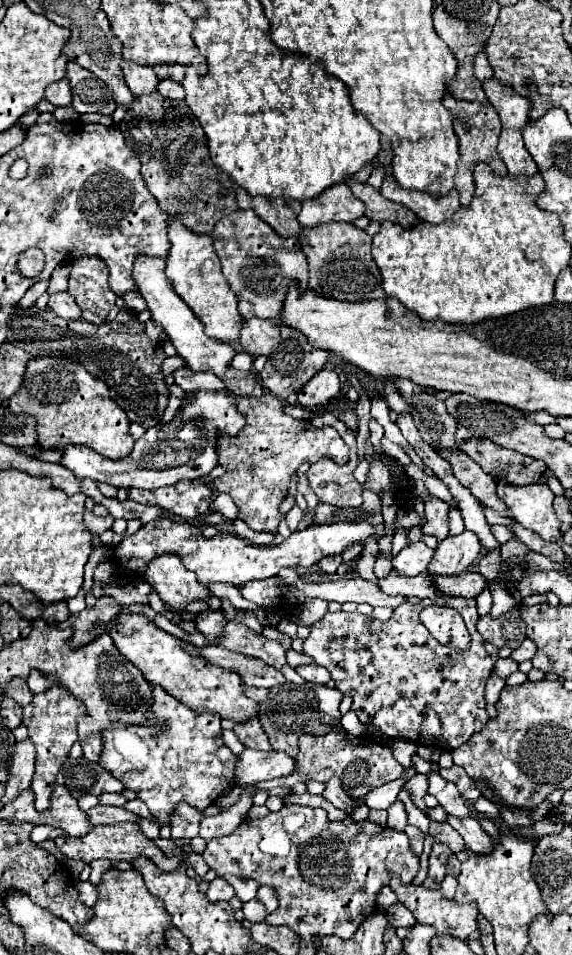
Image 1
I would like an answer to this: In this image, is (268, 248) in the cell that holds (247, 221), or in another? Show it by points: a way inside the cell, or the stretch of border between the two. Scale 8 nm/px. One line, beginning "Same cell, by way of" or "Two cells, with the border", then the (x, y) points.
Same cell, by way of (243, 242), (258, 252)

